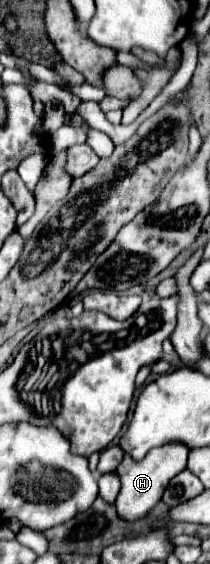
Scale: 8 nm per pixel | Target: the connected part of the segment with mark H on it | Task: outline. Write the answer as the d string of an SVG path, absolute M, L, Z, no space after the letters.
M169 442L169 444L157 446L139 462L125 453L123 462L117 468L117 474L121 478L121 490L119 490L119 496L115 500L117 512L121 514L121 518L125 518L125 520L143 518L159 502L169 480L185 470L187 454L189 454L189 448L183 442Z

